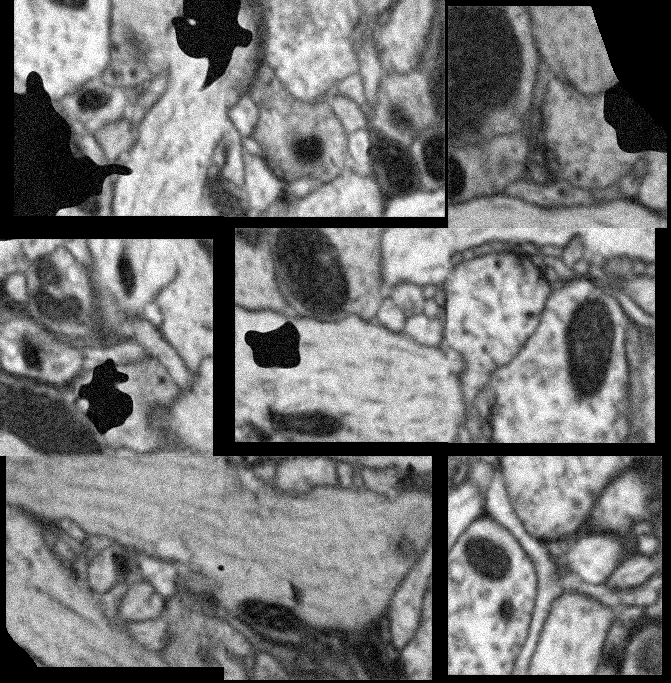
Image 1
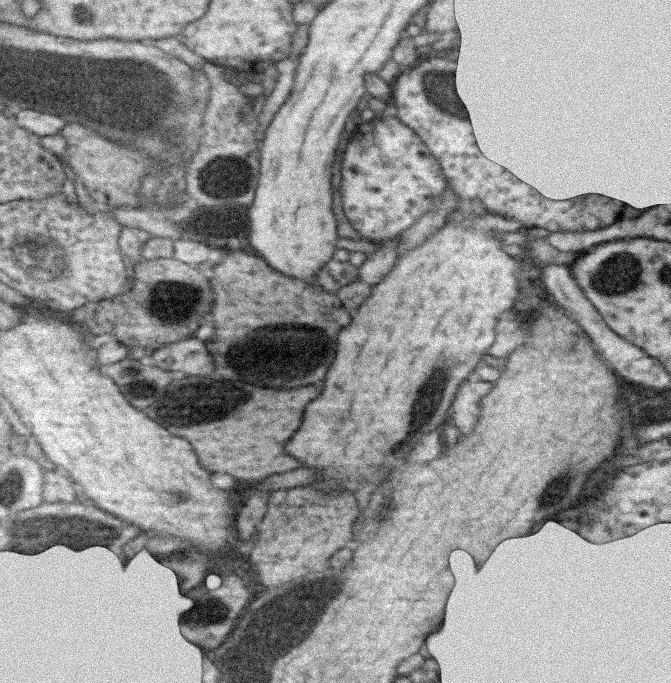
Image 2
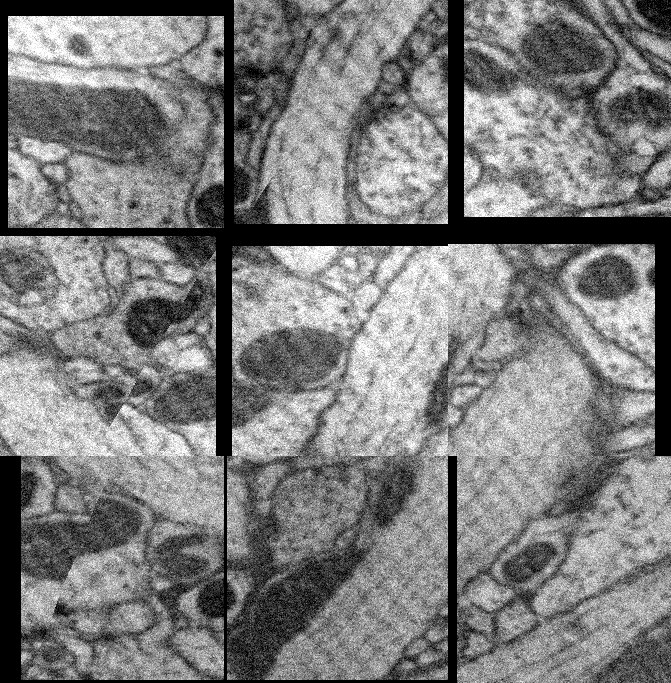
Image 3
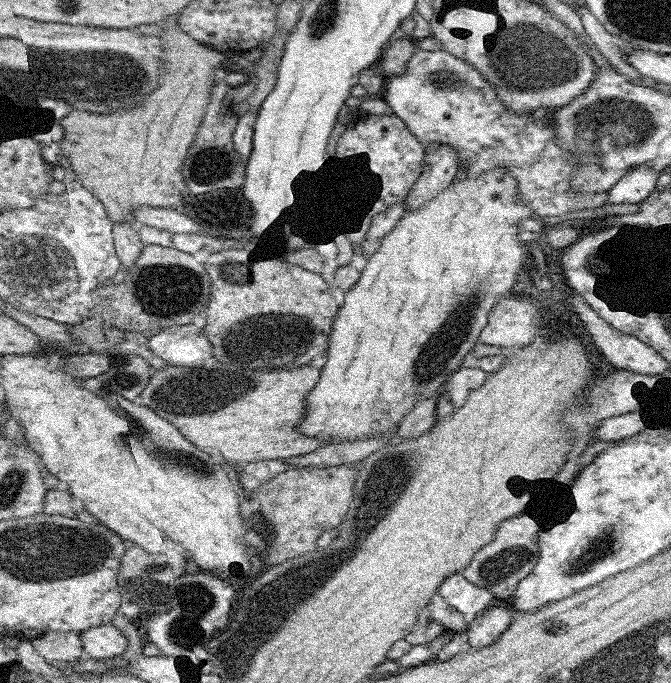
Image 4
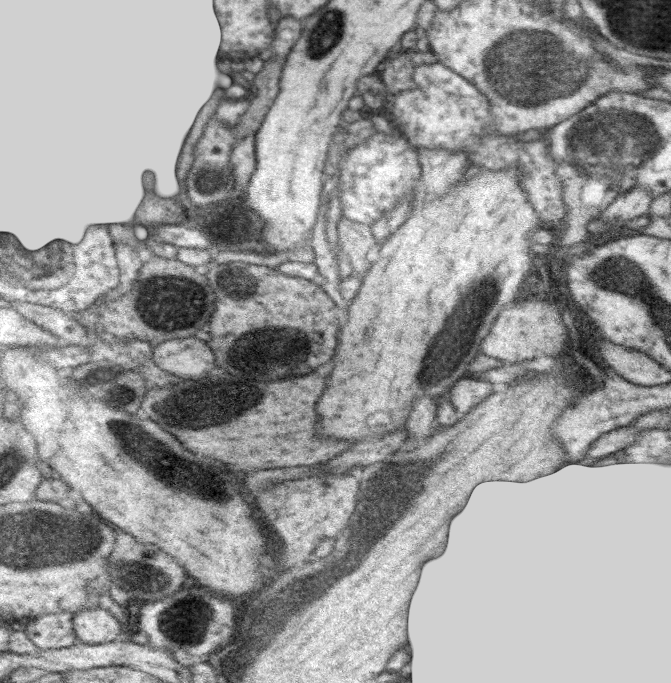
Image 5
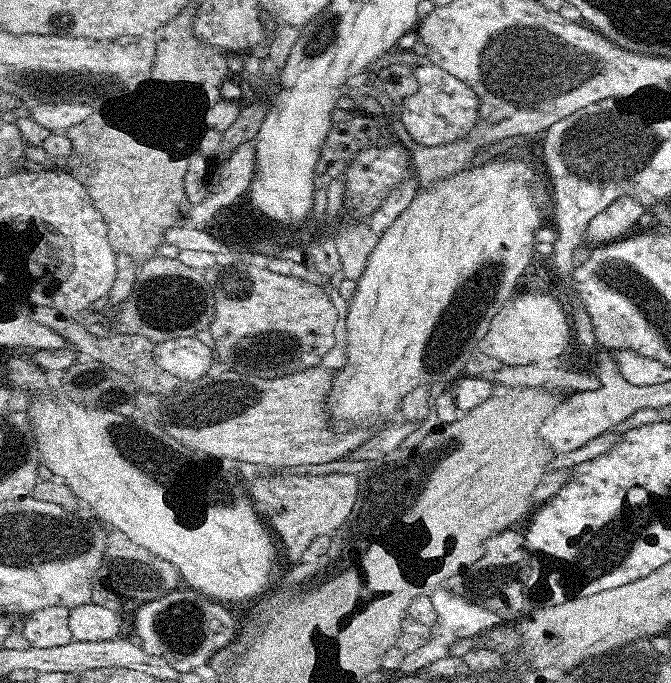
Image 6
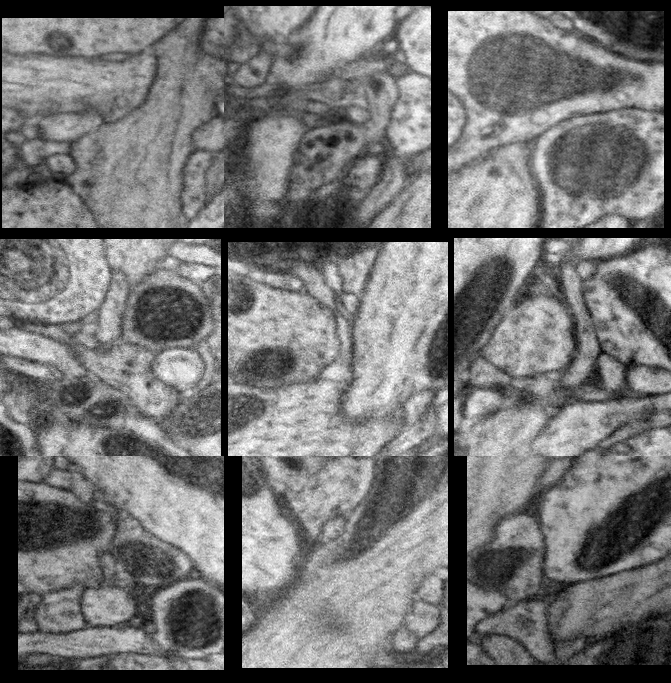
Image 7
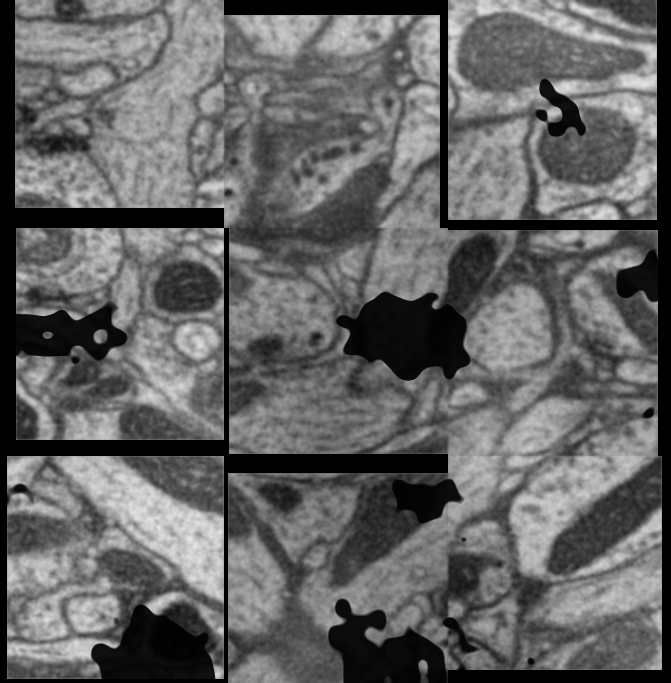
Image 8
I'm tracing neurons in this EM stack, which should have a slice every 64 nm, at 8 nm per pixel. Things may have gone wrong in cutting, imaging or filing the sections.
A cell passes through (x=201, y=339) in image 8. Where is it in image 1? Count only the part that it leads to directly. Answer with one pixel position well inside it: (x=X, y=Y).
(x=263, y=187)

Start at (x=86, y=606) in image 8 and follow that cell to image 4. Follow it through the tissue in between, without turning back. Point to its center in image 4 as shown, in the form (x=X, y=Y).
(x=104, y=642)

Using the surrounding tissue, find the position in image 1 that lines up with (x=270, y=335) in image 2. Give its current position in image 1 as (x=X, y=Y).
(x=325, y=250)

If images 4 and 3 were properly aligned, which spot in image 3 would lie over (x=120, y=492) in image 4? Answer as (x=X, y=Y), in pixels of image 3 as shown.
(x=143, y=464)

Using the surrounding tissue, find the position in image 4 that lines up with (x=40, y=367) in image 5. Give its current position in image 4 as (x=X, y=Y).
(x=44, y=379)

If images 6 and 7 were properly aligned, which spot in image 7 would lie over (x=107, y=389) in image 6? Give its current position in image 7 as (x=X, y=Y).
(x=104, y=400)

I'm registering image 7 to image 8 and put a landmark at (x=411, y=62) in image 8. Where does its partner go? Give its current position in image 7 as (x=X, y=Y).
(x=403, y=53)

